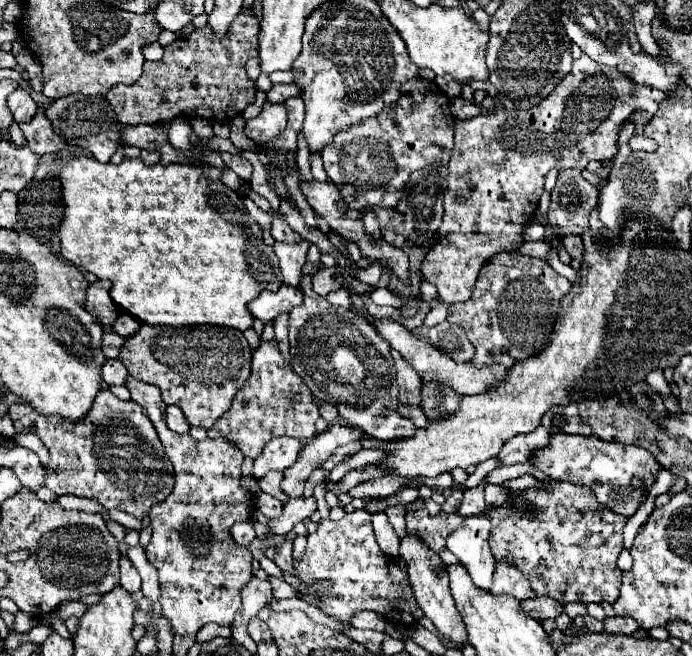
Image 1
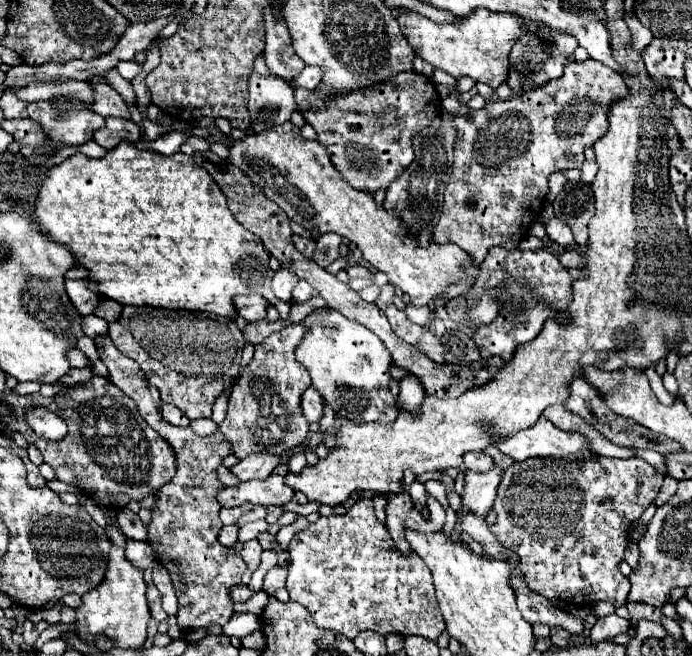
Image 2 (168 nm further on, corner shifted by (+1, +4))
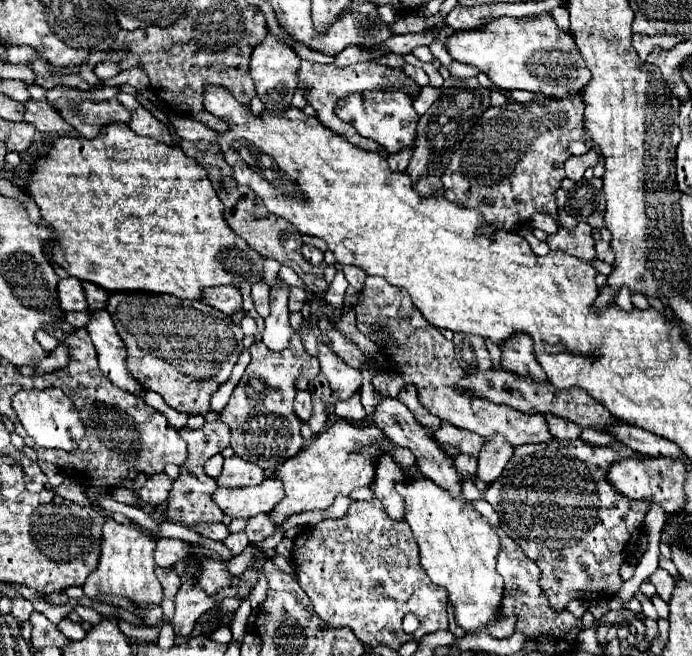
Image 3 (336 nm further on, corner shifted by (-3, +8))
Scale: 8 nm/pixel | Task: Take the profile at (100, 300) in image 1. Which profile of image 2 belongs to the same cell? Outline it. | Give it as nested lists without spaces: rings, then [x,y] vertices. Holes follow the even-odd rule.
[[[69,279],[67,283],[67,295],[75,303],[77,311],[81,315],[91,315],[95,313],[95,307],[99,305],[99,295],[93,291],[93,283],[87,279]]]

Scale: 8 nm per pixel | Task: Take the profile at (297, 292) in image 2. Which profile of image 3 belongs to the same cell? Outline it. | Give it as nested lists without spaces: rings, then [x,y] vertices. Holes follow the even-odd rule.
[[[291,287],[291,295],[289,295],[289,311],[297,313],[303,309],[305,303],[305,291],[299,287]]]

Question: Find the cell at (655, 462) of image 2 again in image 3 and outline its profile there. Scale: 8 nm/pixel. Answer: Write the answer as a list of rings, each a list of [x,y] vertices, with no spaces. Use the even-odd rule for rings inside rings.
[[[583,429],[581,431],[581,439],[585,439],[591,445],[609,445],[609,443],[617,443],[613,437],[607,437],[607,433],[601,433],[597,429]]]

